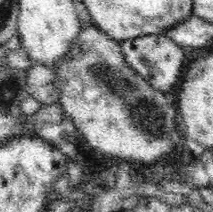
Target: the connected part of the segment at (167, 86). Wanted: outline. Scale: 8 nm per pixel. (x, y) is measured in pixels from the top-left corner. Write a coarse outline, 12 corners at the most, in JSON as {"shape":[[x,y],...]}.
{"shape":[[164,33],[121,42],[126,62],[157,91],[172,95],[184,48]]}

